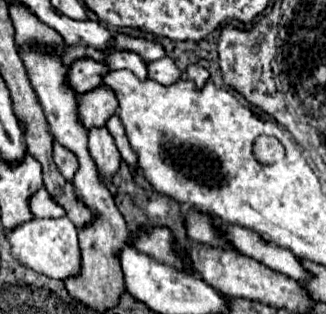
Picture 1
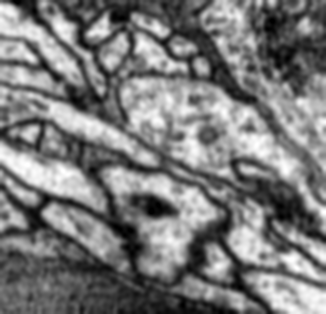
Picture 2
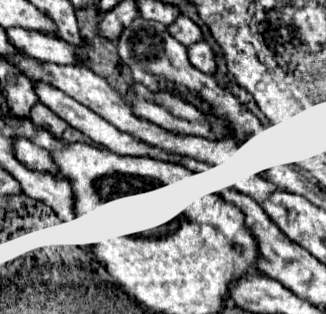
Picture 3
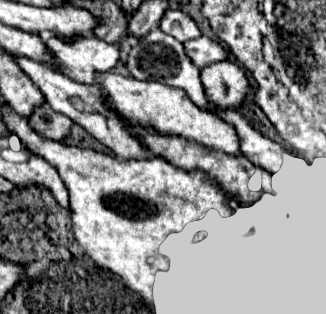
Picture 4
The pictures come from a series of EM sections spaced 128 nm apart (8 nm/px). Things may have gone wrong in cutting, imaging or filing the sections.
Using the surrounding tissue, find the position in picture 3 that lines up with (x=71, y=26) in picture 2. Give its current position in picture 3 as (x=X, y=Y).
(x=64, y=12)

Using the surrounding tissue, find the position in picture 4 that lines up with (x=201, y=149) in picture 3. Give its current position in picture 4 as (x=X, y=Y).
(x=214, y=161)

